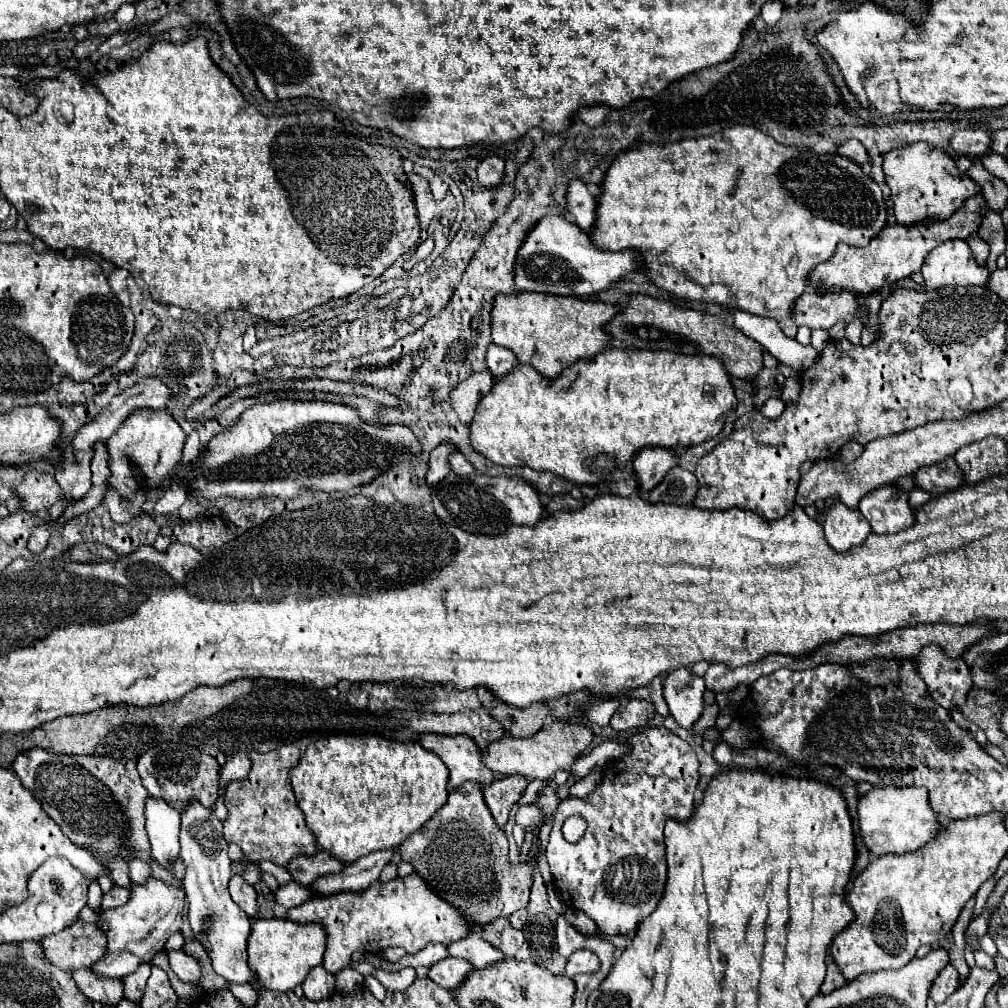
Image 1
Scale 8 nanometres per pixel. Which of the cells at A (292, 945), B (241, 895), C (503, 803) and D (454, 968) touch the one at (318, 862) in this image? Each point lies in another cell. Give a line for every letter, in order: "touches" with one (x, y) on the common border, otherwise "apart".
A: apart
B: apart
C: apart
D: apart

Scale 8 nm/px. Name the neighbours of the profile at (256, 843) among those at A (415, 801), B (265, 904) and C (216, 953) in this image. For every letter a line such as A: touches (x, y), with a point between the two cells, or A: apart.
A: touches (297, 803)
B: apart
C: touches (223, 834)

